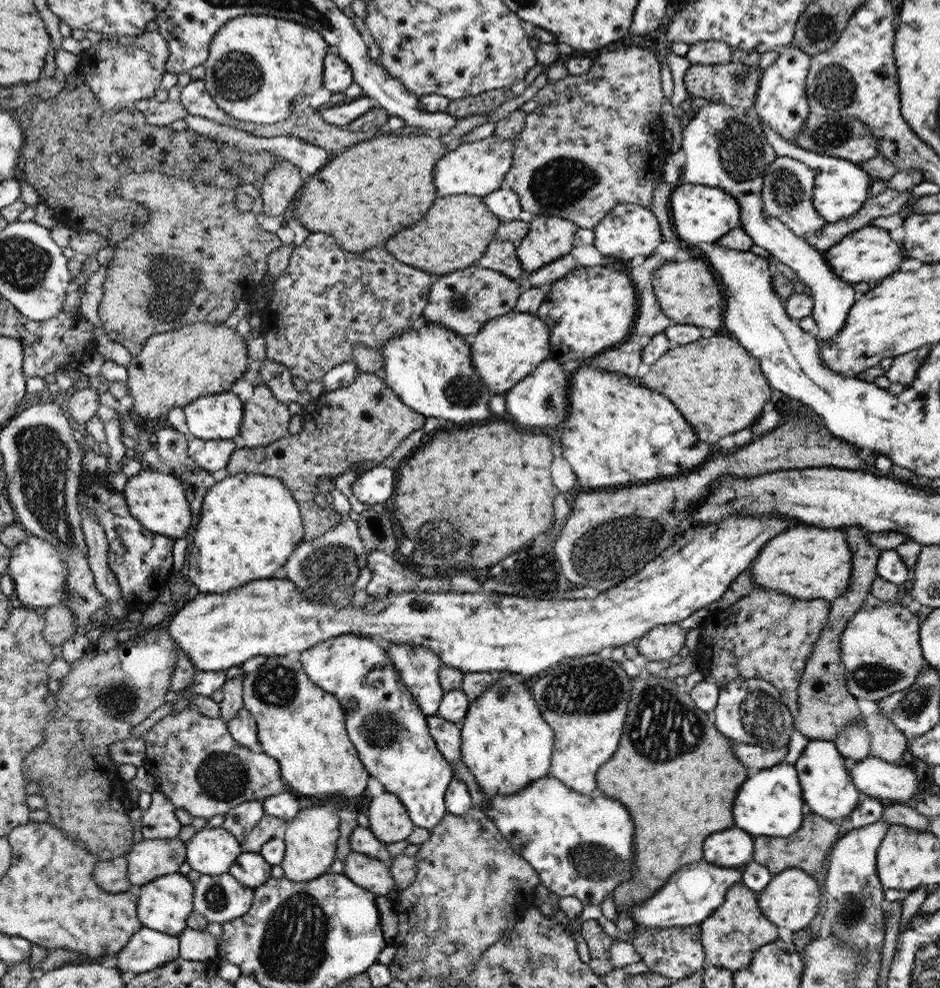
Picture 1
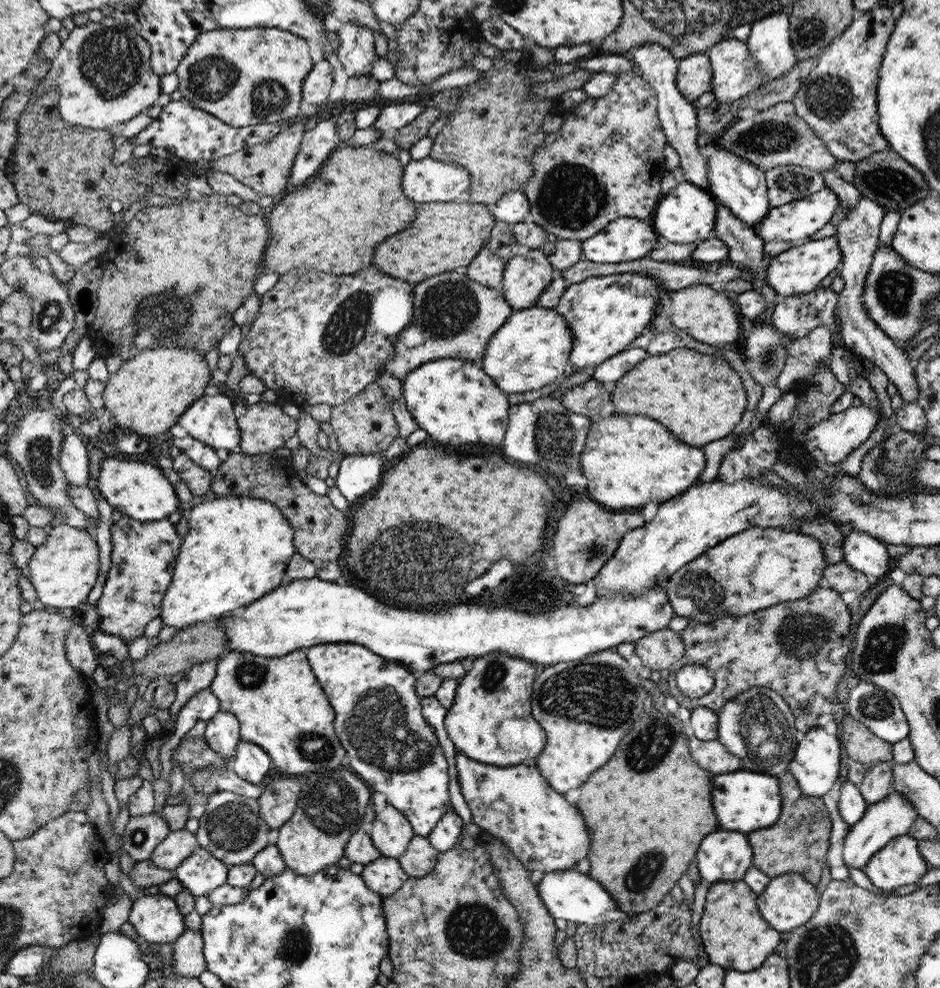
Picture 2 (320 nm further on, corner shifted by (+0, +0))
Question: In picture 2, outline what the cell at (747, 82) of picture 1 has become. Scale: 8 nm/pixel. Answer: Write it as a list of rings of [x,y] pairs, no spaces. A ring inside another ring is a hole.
[[[705,52],[691,54],[679,60],[676,87],[692,103],[704,92],[712,90],[712,67]]]

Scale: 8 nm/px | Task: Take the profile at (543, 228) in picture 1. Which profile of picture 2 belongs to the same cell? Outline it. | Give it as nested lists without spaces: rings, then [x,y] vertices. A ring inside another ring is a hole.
[[[541,248],[525,249],[521,254],[512,257],[507,262],[503,274],[504,288],[502,290],[508,304],[515,312],[537,306],[544,290],[554,281],[554,267],[547,254]]]

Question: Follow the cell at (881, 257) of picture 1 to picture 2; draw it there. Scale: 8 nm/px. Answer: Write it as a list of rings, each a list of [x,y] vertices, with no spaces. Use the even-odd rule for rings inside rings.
[[[835,236],[818,240],[806,240],[800,246],[793,246],[775,256],[765,269],[767,284],[780,296],[808,294],[820,285],[820,282],[840,266],[841,250]]]

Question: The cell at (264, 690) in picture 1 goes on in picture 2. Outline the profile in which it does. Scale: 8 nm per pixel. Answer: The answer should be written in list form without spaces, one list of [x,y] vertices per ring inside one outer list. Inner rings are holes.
[[[298,649],[272,658],[227,651],[216,663],[216,676],[209,689],[219,700],[219,710],[229,712],[238,719],[241,738],[263,747],[271,755],[272,762],[276,764],[282,776],[301,779],[310,773],[342,766],[347,749],[340,746],[341,742],[334,734],[335,709],[311,669],[306,650]]]

